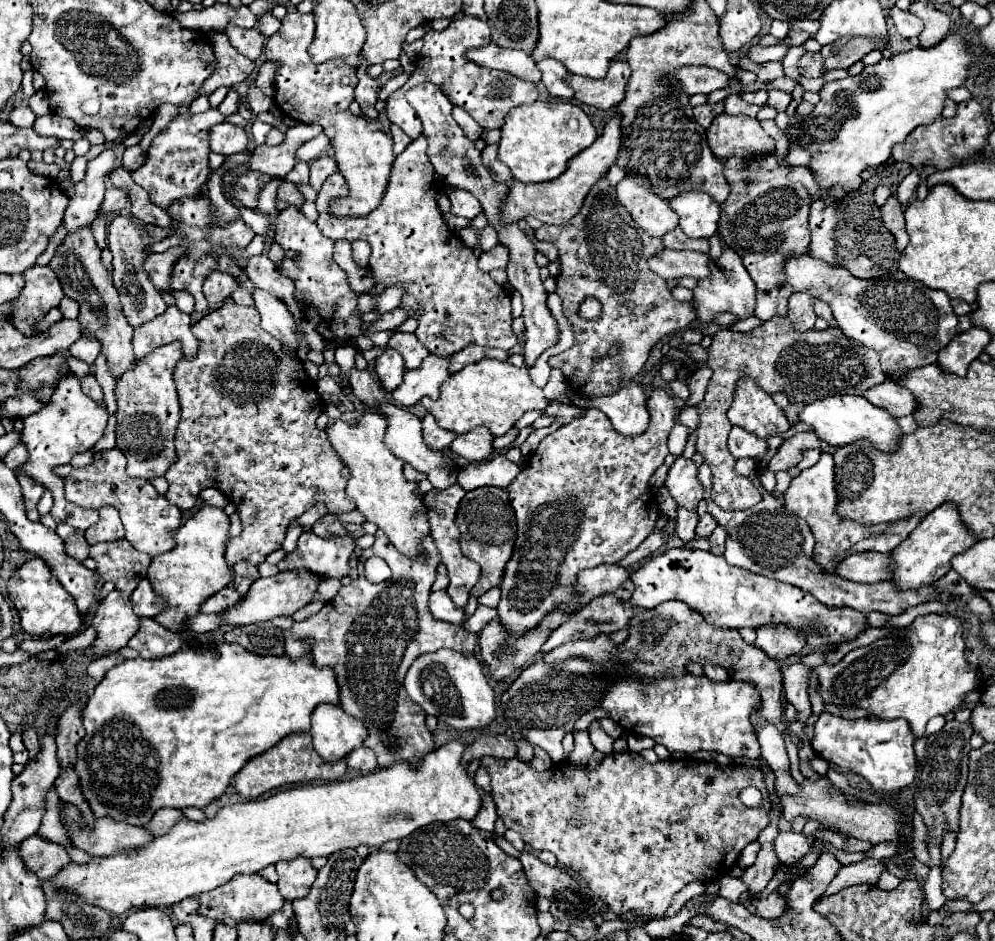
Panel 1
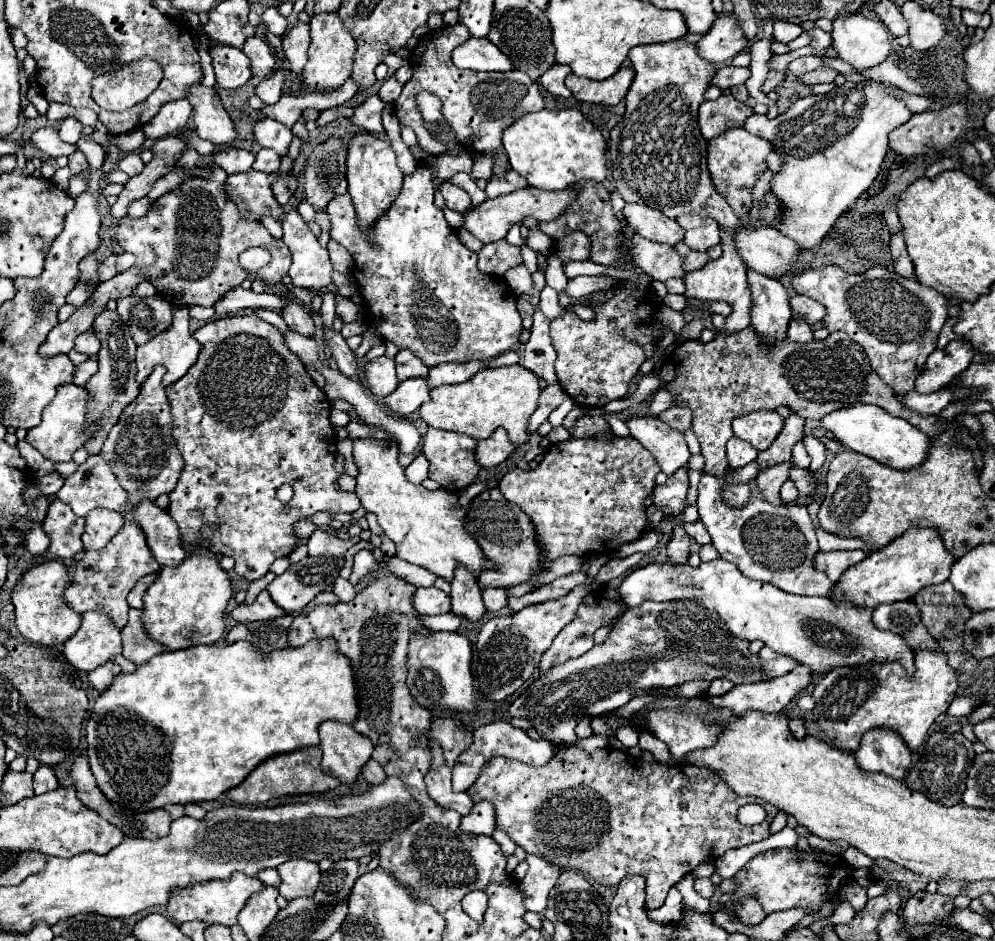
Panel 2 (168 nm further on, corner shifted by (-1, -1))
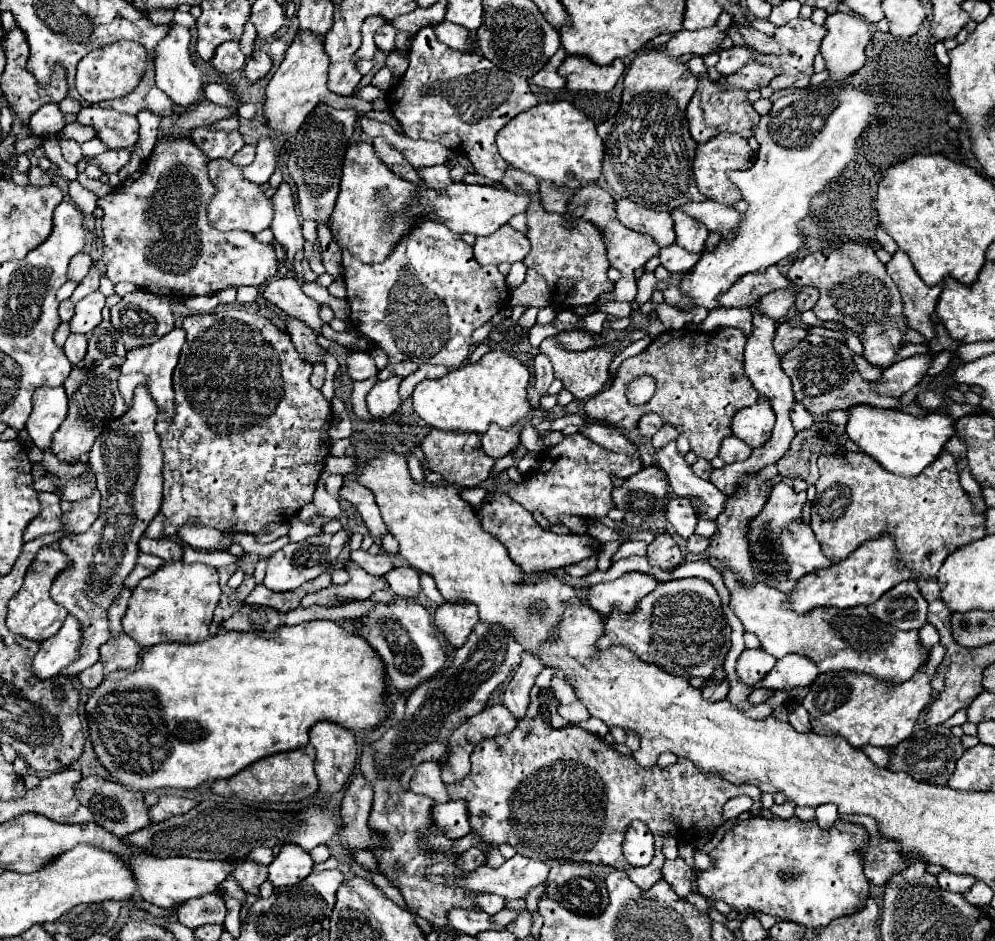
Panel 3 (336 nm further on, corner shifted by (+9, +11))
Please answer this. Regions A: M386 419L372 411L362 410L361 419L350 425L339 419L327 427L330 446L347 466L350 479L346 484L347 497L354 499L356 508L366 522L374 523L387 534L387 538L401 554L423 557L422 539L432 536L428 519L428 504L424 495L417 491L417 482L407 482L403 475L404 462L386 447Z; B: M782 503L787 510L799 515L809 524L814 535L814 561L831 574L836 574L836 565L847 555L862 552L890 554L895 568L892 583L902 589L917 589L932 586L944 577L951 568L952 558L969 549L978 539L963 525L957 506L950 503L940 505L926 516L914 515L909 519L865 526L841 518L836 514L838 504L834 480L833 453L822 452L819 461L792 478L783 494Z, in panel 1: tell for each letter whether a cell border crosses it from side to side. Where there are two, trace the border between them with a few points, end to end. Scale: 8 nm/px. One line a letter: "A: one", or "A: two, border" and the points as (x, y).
A: one
B: two, border (924, 516), (904, 540), (889, 553)

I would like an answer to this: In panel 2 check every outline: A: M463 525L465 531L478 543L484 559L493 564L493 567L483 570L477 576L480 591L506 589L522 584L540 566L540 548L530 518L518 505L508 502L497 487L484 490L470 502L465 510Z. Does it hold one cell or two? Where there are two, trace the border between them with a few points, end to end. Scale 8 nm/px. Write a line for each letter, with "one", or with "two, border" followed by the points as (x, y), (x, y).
A: one

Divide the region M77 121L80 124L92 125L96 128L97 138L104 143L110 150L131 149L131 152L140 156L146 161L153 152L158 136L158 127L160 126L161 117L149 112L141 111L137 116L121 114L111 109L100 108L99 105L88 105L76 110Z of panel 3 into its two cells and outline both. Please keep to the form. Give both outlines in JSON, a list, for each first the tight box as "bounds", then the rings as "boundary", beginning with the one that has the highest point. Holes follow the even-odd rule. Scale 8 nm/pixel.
[{"bounds":[76,105,139,150],"boundary":[[[88,105],[76,110],[80,124],[96,128],[97,138],[110,150],[133,149],[139,138],[137,116],[121,114],[99,105]]]},{"bounds":[131,110,161,161],"boundary":[[[143,110],[137,115],[139,123],[139,138],[136,144],[131,149],[131,152],[140,156],[143,161],[146,161],[153,152],[158,136],[158,127],[160,126],[161,117]]]}]

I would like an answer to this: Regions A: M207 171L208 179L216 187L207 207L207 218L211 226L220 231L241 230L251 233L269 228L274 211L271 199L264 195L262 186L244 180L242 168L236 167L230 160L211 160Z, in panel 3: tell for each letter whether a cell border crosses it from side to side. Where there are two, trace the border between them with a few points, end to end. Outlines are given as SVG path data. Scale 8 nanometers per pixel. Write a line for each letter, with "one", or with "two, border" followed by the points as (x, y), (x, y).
A: one

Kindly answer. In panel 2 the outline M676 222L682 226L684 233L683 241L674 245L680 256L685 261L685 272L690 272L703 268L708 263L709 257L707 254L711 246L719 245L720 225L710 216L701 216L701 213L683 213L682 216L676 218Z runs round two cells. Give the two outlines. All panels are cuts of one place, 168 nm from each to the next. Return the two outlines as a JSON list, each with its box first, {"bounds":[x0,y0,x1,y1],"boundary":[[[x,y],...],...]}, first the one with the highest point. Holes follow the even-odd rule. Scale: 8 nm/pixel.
[{"bounds":[676,213,720,251],"boundary":[[[683,213],[676,218],[682,226],[684,243],[698,251],[708,251],[711,246],[719,245],[720,225],[710,216],[701,216],[701,213]]]},{"bounds":[674,241,709,272],"boundary":[[[680,241],[674,245],[680,256],[685,261],[685,272],[690,272],[703,268],[708,263],[709,257],[707,251],[698,251],[688,247],[684,241]]]}]

